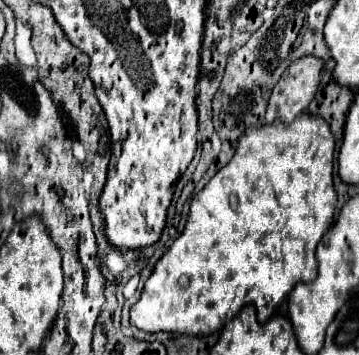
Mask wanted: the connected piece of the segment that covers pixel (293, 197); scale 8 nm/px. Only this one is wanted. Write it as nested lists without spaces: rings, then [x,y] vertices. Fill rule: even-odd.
[[[301,115],[295,117],[291,123],[283,125],[281,121],[275,121],[271,125],[263,125],[259,129],[247,129],[237,145],[237,151],[233,159],[217,171],[217,175],[199,191],[193,201],[191,201],[191,211],[187,219],[187,227],[183,233],[173,241],[173,245],[163,253],[163,257],[157,261],[151,277],[147,279],[143,293],[139,301],[131,307],[131,325],[139,327],[141,331],[147,333],[157,333],[157,331],[169,331],[169,333],[183,333],[183,335],[211,335],[219,329],[225,327],[225,323],[241,313],[241,309],[247,305],[253,311],[253,317],[261,323],[265,323],[271,315],[273,309],[291,293],[293,285],[301,281],[313,281],[317,277],[317,259],[315,259],[315,247],[321,241],[323,233],[329,231],[333,225],[333,215],[335,215],[335,203],[337,195],[333,189],[333,151],[335,151],[335,139],[329,129],[329,125],[321,117],[313,115]],[[181,281],[187,281],[187,285],[181,285]]]

